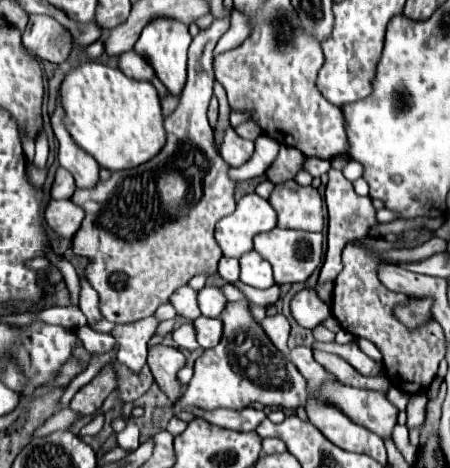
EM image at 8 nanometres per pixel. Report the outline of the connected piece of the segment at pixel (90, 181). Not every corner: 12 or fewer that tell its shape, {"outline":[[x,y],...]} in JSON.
{"outline":[[56,107],[52,129],[60,141],[58,161],[78,189],[98,183],[100,167],[76,147]]}

